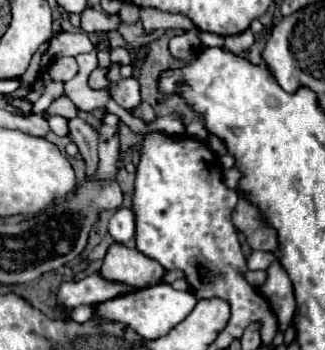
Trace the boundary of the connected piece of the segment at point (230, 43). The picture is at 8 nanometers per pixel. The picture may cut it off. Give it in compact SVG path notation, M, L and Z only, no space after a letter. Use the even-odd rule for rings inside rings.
M247 30L237 35L225 38L224 46L235 54L243 54L255 43L255 37L252 31Z

